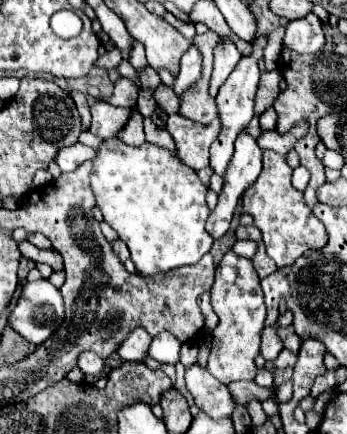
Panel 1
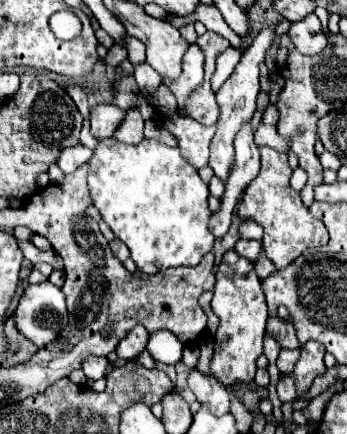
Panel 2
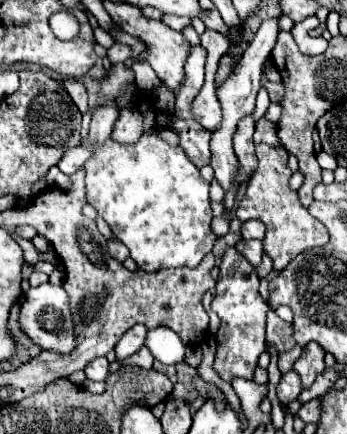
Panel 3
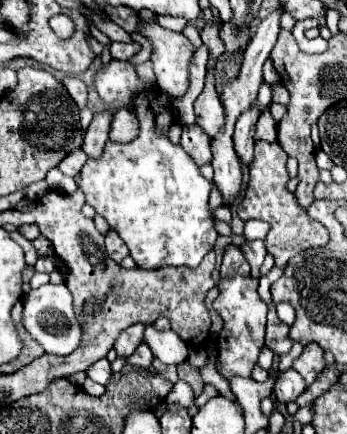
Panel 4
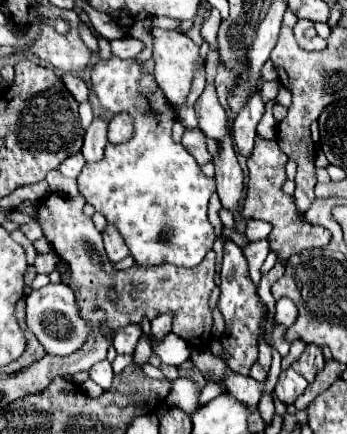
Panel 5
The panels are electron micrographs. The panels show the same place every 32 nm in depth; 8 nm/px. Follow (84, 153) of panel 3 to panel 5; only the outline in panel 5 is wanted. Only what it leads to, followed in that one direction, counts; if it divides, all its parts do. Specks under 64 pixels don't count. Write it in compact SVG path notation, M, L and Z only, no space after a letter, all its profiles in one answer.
M78 152L78 154L74 154L74 156L68 156L68 158L58 166L58 170L60 170L64 176L68 176L68 178L78 178L78 174L80 174L80 170L82 170L84 164L86 164L86 160L84 160L82 152Z

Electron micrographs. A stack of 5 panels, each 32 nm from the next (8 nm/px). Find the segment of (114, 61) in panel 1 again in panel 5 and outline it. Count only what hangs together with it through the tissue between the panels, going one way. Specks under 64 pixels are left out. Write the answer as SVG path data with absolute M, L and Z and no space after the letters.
M126 38L126 40L114 40L110 42L112 44L112 54L118 56L118 58L134 58L142 52L144 44L140 40L134 40L134 38Z

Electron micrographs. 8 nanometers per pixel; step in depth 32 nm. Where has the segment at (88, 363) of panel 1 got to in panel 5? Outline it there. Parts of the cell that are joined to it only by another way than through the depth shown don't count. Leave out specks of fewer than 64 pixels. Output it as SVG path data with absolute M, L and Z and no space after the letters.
M102 360L100 364L94 364L94 366L88 370L88 374L90 374L90 378L92 378L96 384L100 384L104 390L108 390L108 384L112 382L112 376L114 376L112 366L110 366L108 360Z

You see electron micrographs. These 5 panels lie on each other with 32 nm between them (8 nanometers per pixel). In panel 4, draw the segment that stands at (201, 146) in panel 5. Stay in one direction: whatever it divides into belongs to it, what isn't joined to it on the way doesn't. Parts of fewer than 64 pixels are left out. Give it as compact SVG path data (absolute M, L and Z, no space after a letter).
M176 120L176 124L182 126L180 146L190 154L190 158L192 158L198 166L210 164L210 160L212 160L212 152L210 152L210 136L208 136L198 124L186 126L186 124L182 124L182 122L178 122L178 120Z

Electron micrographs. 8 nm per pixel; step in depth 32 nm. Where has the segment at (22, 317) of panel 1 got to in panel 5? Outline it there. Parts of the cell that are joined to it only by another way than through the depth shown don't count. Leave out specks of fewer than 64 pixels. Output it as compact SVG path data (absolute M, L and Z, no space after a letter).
M46 284L40 290L32 290L26 296L26 324L48 354L68 356L84 344L88 336L88 324L80 320L76 312L76 298L66 284Z

